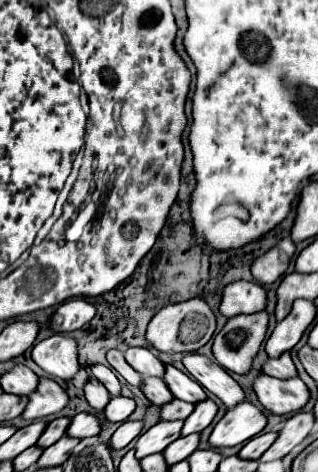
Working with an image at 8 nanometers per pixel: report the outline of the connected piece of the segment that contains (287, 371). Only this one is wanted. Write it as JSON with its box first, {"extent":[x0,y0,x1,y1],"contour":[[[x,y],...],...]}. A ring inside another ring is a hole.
{"extent":[263,353,297,379],"contour":[[[283,353],[277,359],[267,359],[267,363],[263,365],[263,373],[277,379],[289,379],[297,375],[297,369],[295,369],[295,363],[291,361],[291,355]]]}

